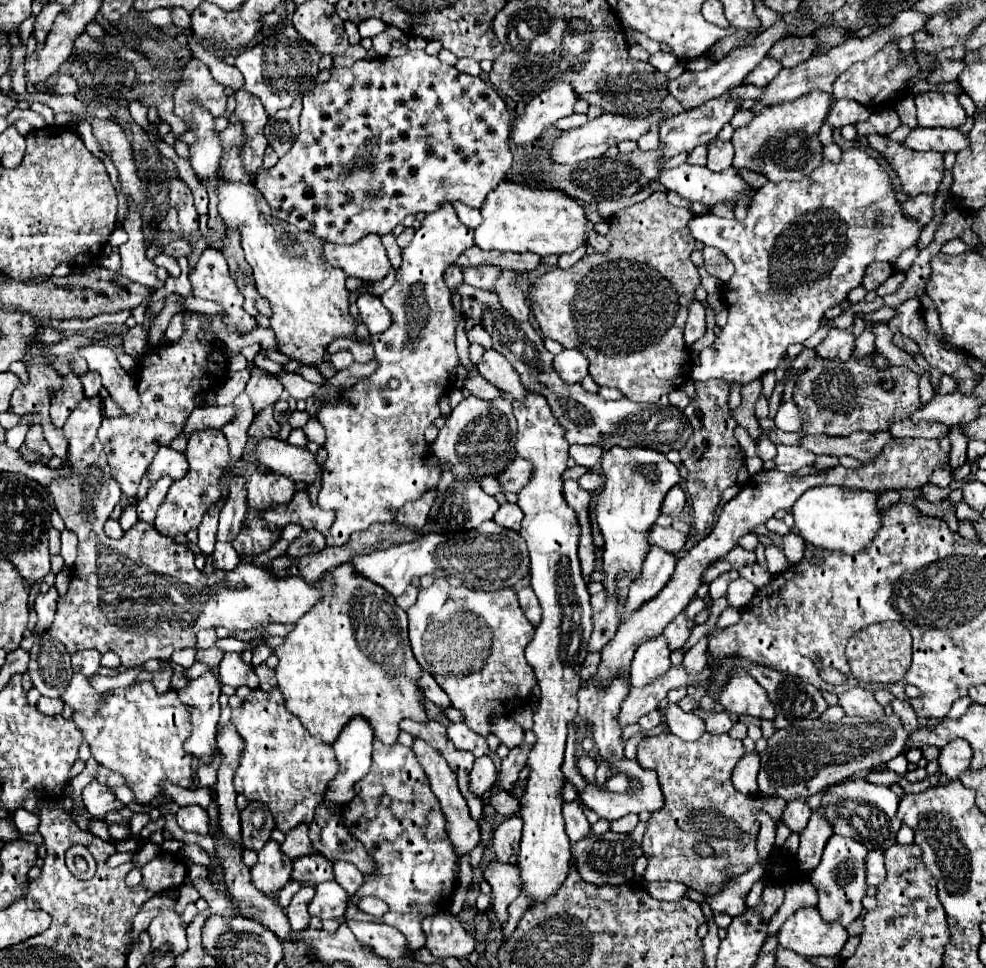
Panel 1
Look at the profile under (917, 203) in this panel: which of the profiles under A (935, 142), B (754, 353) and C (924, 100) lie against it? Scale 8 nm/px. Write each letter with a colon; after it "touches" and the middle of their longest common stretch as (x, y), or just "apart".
A: apart
B: touches (911, 216)
C: apart

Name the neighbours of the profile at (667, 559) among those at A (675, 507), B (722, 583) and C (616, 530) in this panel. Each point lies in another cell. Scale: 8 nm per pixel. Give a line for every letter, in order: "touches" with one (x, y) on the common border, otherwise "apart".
A: apart
B: apart
C: touches (636, 581)

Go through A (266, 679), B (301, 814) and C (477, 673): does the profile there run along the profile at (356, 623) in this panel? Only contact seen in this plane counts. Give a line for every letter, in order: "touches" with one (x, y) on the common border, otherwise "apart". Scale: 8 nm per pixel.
A: touches (275, 678)
B: touches (299, 719)
C: touches (410, 643)

